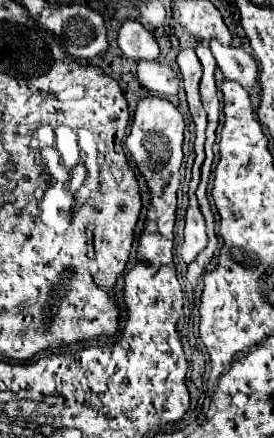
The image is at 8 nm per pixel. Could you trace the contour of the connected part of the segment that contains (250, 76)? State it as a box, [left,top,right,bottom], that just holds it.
[210,40,258,88]

